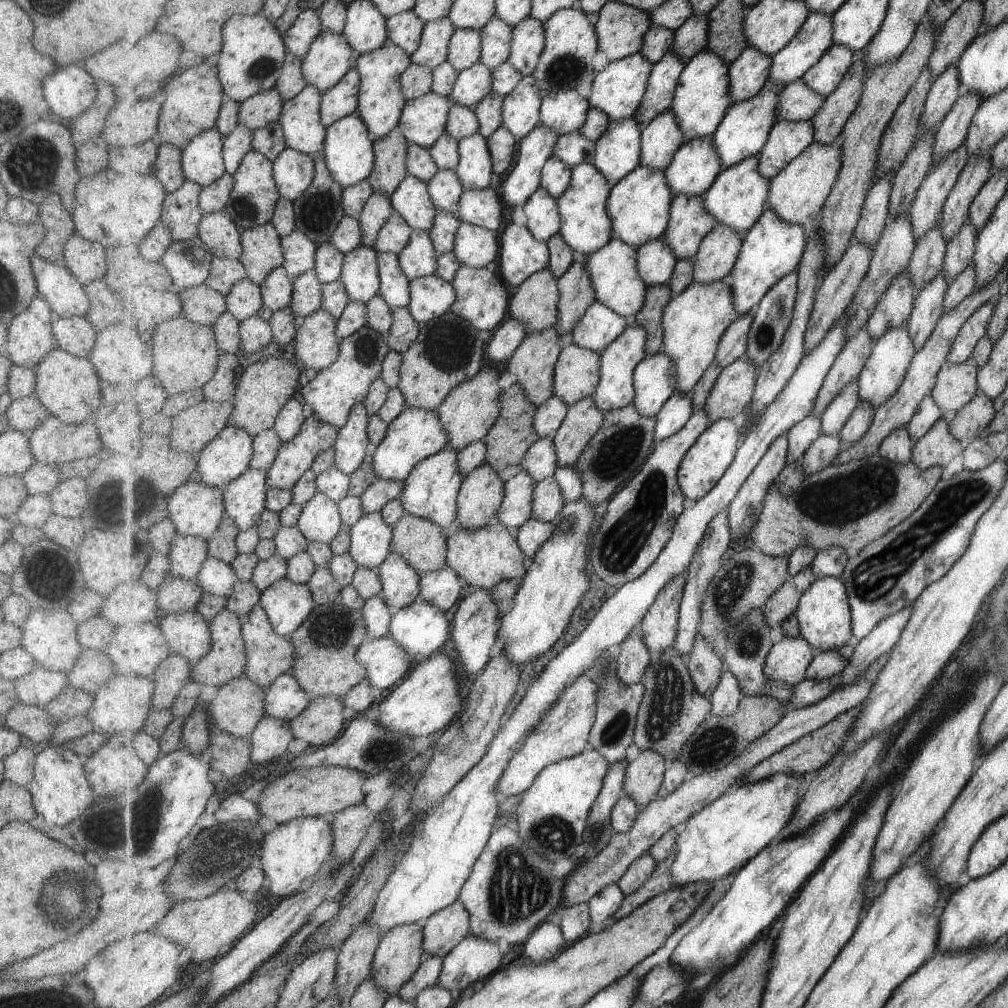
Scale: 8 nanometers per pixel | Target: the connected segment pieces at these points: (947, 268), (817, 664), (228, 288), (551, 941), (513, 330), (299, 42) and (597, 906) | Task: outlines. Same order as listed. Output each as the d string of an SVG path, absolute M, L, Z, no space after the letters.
M969 222L952 241L948 242L944 258L944 275L948 284L952 283L974 262L977 239L978 232Z
M851 642L837 650L817 651L808 668L808 678L813 681L824 681L842 673L849 666L854 650L855 642Z
M215 256L212 262L212 273L206 285L227 296L232 291L232 286L247 276L247 269L240 259L231 260Z
M545 922L526 940L524 954L535 963L547 963L567 947L564 932L559 925Z
M509 316L494 331L487 345L486 354L497 364L507 362L517 352L529 334L527 325Z
M303 9L295 24L284 34L289 52L303 58L324 29L319 11Z
M615 883L606 886L597 896L594 896L588 903L595 930L609 928L614 922L615 913L623 906L626 896Z

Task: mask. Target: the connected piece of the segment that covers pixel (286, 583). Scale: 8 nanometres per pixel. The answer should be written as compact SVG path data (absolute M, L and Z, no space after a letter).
M287 577L278 580L262 592L260 605L267 611L274 629L285 638L291 638L317 607L316 599L308 583L296 583Z

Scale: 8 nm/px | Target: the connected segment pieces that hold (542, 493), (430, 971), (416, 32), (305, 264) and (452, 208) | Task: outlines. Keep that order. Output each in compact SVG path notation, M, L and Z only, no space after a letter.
M554 476L536 483L533 517L545 522L553 522L557 516L561 516L565 505L566 502L560 484Z
M425 956L420 969L413 975L407 985L401 987L398 995L406 1001L415 1002L427 987L434 987L440 981L444 962L439 957Z
M410 10L388 18L390 42L399 45L410 56L417 52L423 40L426 22Z
M296 229L289 236L282 237L286 261L284 267L293 280L304 275L308 270L316 268L315 244L303 231Z
M439 169L433 180L428 182L428 189L438 210L460 214L461 197L466 191L456 170Z

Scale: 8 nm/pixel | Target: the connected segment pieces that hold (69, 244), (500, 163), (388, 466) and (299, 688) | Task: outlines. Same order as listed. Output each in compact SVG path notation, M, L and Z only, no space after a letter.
M75 232L63 245L64 266L83 287L105 274L103 248L96 242L77 236Z
M501 127L488 138L488 147L493 157L494 170L501 178L506 176L516 161L519 141L513 131Z
M407 407L389 425L385 440L372 451L374 469L384 479L405 481L417 464L447 448L449 441L437 411Z
M285 673L266 689L267 714L281 720L292 721L308 708L311 699L304 686L292 673Z

